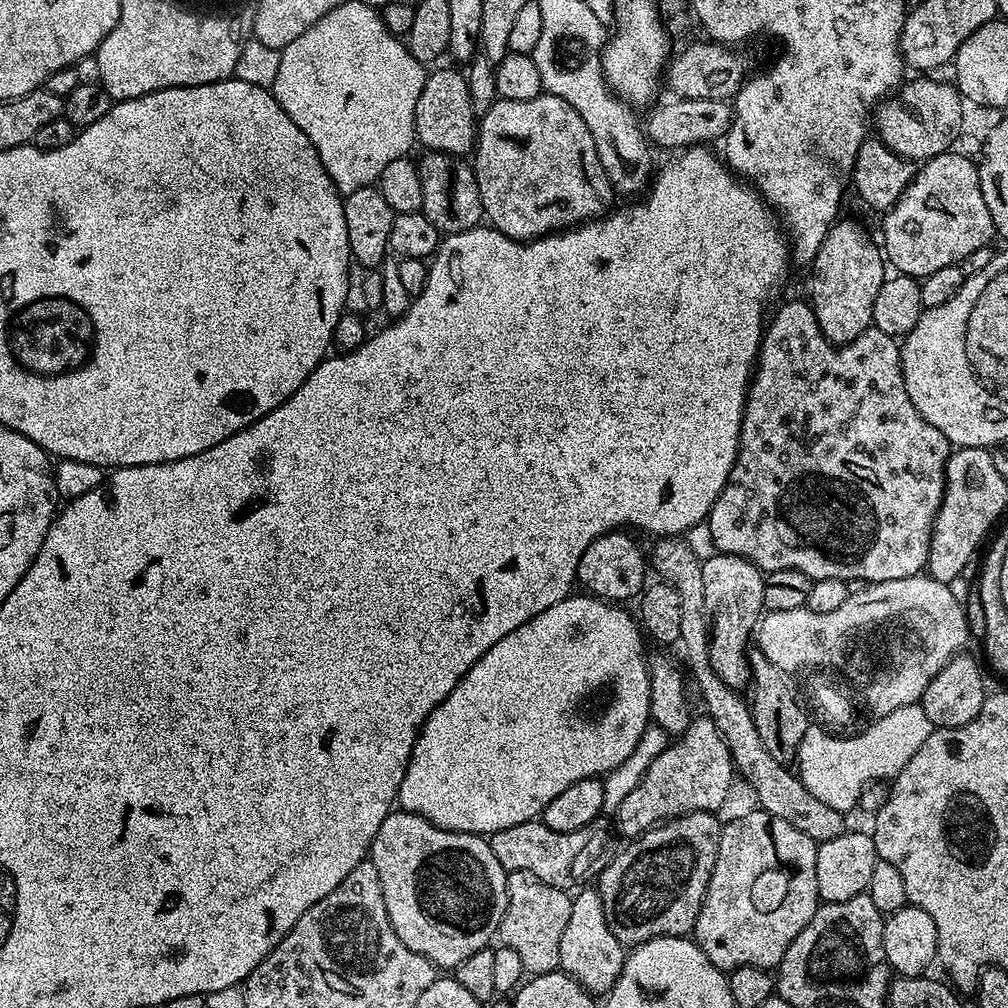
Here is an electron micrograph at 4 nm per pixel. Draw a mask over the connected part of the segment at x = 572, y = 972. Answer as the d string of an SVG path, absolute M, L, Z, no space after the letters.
M595 887L587 888L580 890L585 892L577 891L572 896L570 922L566 922L566 930L562 933L560 968L567 976L573 976L588 992L607 994L622 974L626 948L618 942L606 922L599 891Z

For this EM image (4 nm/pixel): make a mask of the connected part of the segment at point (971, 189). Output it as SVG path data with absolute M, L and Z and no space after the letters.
M956 151L923 161L898 202L883 213L882 252L901 276L923 278L934 274L934 270L942 270L942 266L959 264L993 239L992 219L990 210L986 210L986 198L982 198L977 161Z

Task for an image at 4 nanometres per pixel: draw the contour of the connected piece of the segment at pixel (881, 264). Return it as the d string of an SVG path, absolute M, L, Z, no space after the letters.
M837 219L832 229L822 238L822 246L810 265L812 271L812 297L810 303L812 312L820 327L820 333L830 343L837 346L849 344L858 334L862 334L867 328L872 327L872 315L874 314L874 298L878 298L878 290L882 290L886 279L886 260L881 249L872 245L872 240L852 220Z

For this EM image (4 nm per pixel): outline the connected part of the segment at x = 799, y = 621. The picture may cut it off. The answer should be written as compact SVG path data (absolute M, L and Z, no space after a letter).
M927 574L919 576L911 576L910 578L898 578L890 582L878 582L877 584L868 584L861 592L853 591L847 598L846 602L842 602L842 606L838 606L838 610L830 610L830 614L818 614L814 610L810 610L807 606L798 610L778 610L777 612L765 611L759 619L759 625L754 633L755 643L758 642L759 651L763 652L768 661L775 668L794 669L801 665L802 662L816 660L816 663L838 664L839 658L842 662L846 662L846 658L850 660L850 668L846 668L846 664L842 664L842 670L850 676L852 682L856 682L858 686L862 686L860 682L876 682L876 678L858 678L858 672L852 666L852 659L856 656L862 658L862 654L866 654L866 662L868 662L868 654L878 654L882 658L882 692L880 692L880 700L876 698L878 712L876 716L885 716L894 710L898 710L907 704L915 704L924 697L926 686L930 686L930 682L936 677L946 666L946 662L950 662L952 657L961 651L960 648L968 640L968 620L964 617L964 608L960 605L960 600L951 591L949 585L944 584L941 580Z

